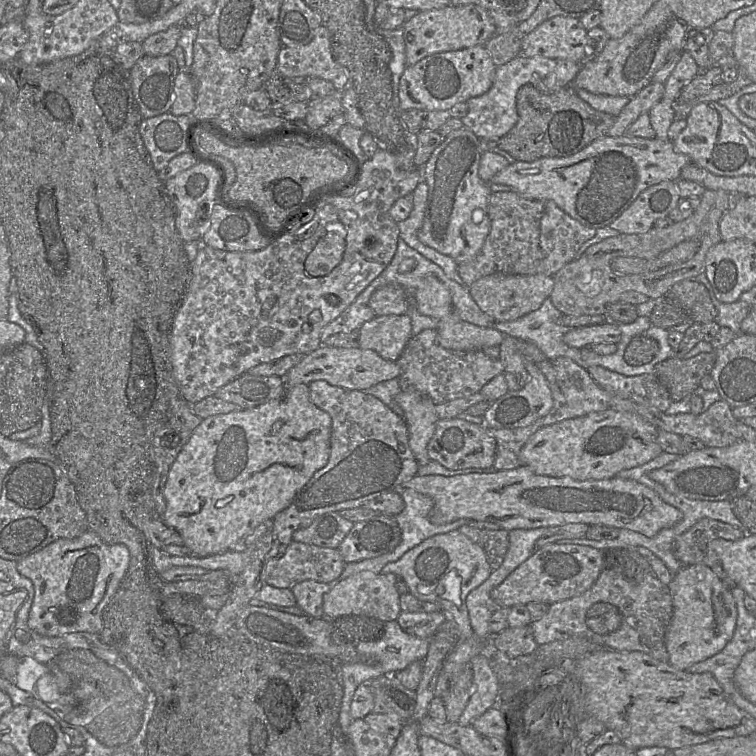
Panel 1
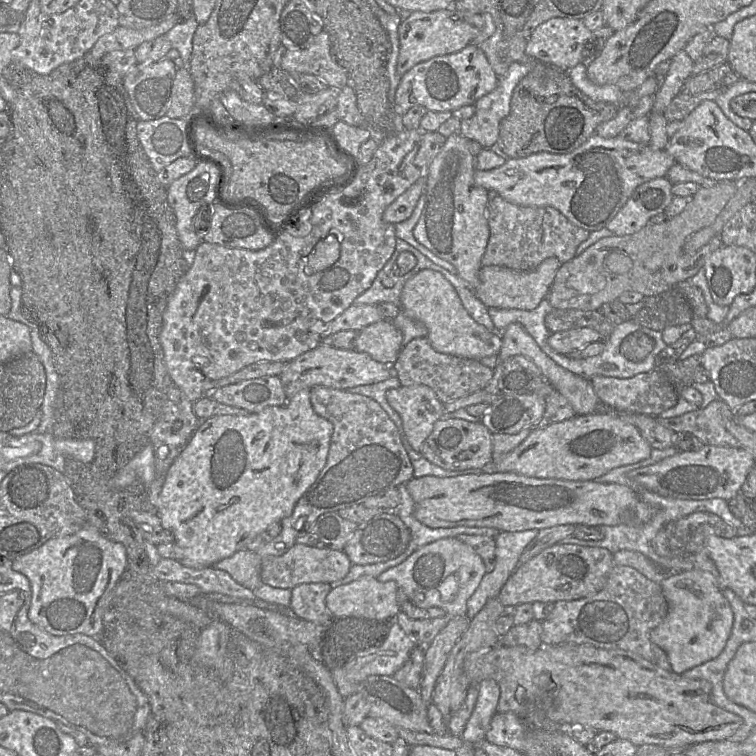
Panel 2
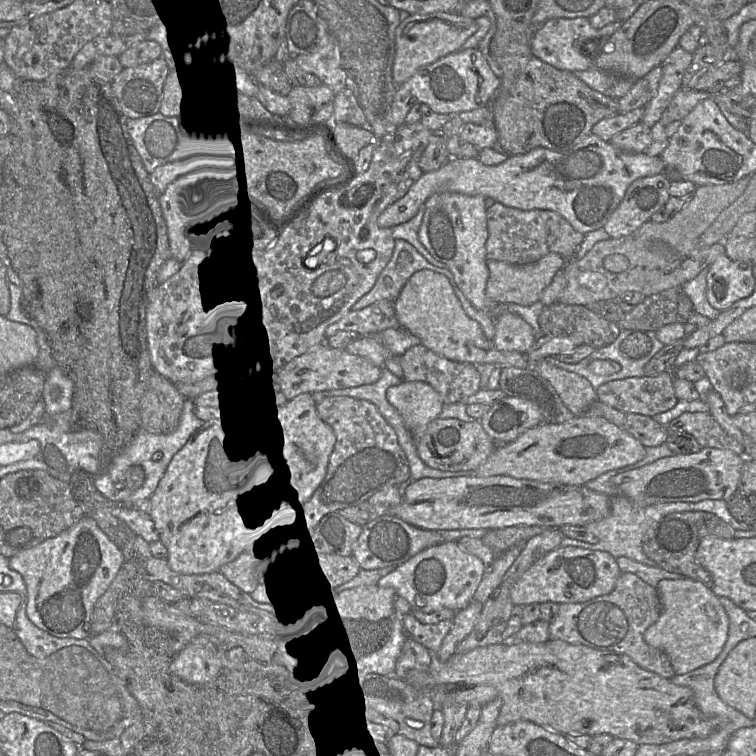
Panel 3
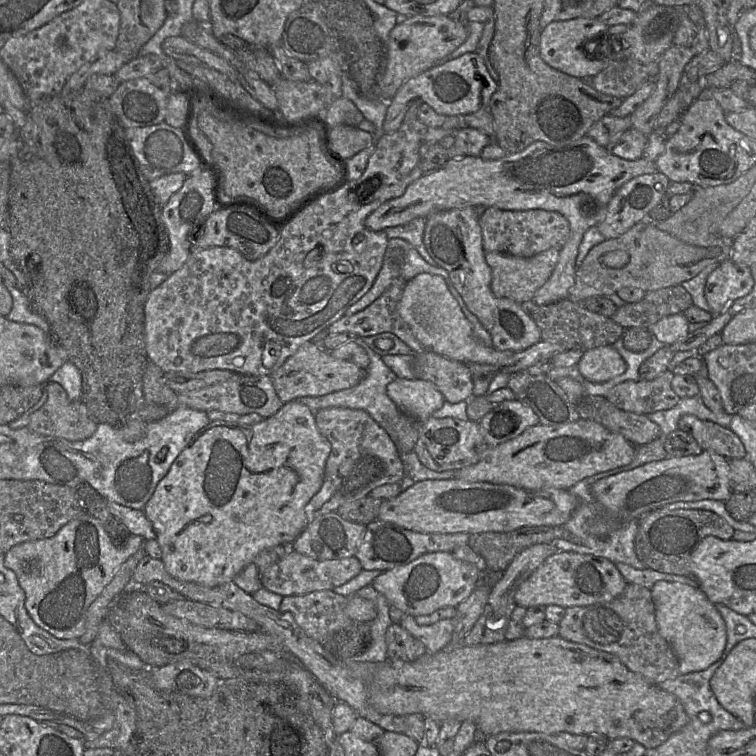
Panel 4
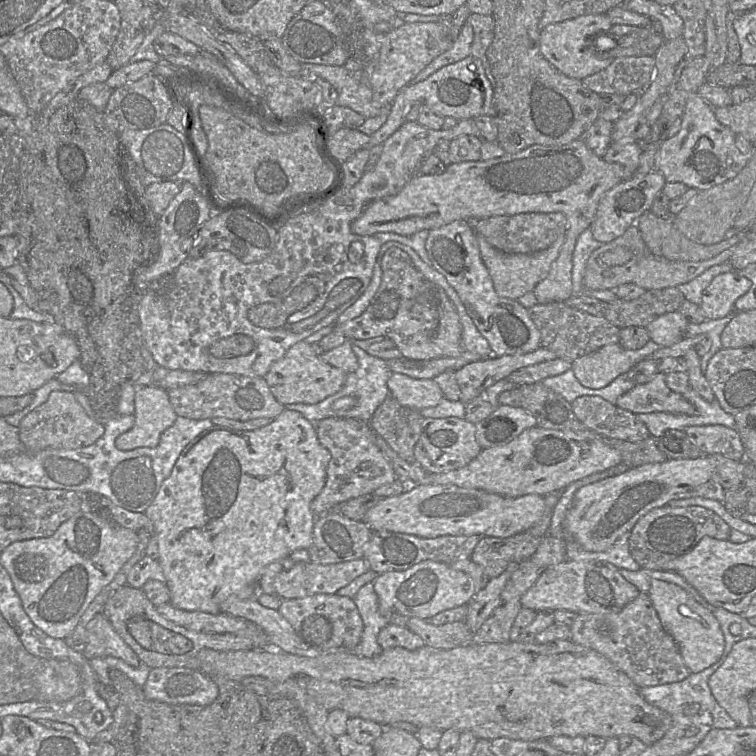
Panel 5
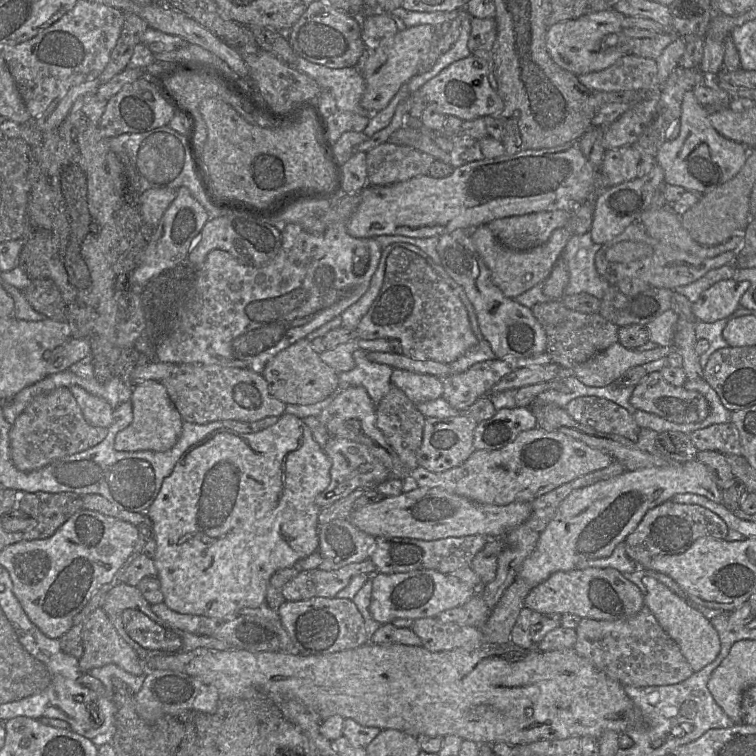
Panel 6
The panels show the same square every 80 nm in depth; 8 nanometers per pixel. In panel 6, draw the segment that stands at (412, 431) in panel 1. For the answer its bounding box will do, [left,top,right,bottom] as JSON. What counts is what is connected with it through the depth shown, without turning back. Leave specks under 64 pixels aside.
[390,369,443,404]

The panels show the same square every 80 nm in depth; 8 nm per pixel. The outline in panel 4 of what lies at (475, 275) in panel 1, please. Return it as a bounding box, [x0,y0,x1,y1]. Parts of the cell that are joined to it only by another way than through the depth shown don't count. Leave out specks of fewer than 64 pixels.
[478,207,570,258]

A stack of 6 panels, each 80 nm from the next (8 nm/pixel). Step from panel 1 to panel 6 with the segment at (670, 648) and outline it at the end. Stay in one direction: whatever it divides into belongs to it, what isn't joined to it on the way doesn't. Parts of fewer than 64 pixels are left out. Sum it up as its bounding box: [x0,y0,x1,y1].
[644,584,720,672]

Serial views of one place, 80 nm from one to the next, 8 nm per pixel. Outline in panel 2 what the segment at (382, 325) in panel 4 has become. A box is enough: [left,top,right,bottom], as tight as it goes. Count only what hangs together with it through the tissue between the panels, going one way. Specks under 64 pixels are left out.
[321,304,385,339]

